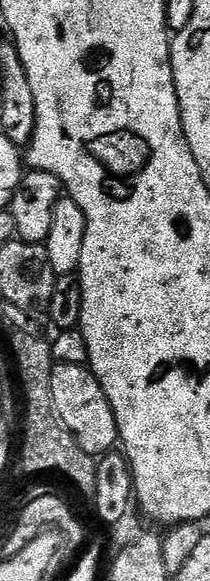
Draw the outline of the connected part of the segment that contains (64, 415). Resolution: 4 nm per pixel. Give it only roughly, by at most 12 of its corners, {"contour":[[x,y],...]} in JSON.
{"contour":[[54,364],[51,399],[90,457],[118,444],[111,403],[88,365]]}

